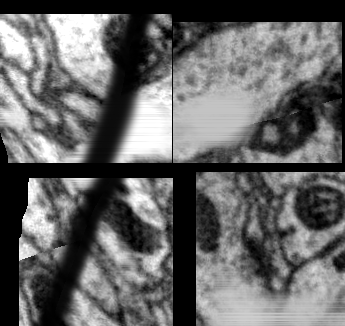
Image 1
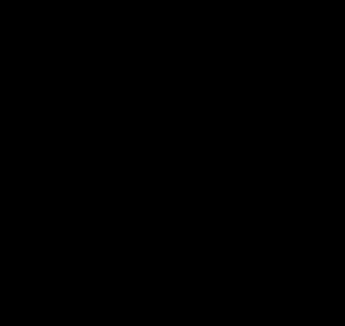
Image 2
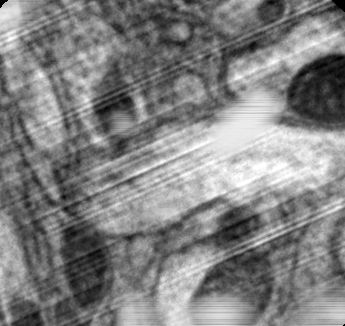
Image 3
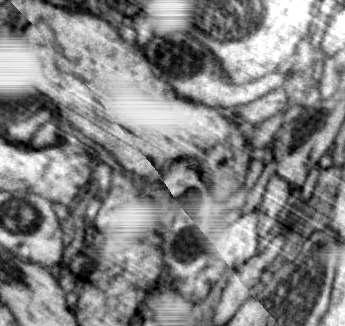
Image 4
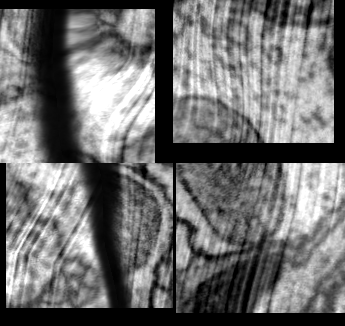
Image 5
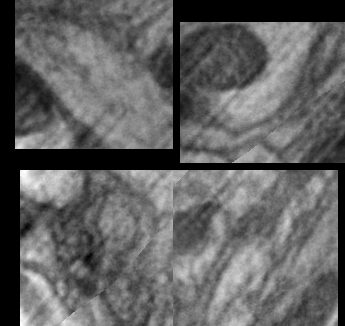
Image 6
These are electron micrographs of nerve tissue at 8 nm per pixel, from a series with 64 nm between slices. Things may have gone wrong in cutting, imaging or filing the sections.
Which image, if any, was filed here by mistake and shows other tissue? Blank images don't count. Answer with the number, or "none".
5

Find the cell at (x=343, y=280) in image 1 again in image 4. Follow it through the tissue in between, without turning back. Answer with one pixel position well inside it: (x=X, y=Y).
(x=31, y=293)

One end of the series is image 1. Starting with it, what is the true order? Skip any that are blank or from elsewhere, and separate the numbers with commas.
1, 4, 6, 3

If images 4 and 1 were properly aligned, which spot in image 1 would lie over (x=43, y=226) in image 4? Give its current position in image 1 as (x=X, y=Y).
(x=298, y=217)

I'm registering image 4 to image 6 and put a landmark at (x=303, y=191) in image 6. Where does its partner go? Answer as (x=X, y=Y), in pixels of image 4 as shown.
(x=286, y=182)

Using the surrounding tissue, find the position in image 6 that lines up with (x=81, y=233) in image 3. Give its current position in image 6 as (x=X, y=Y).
(x=294, y=174)

